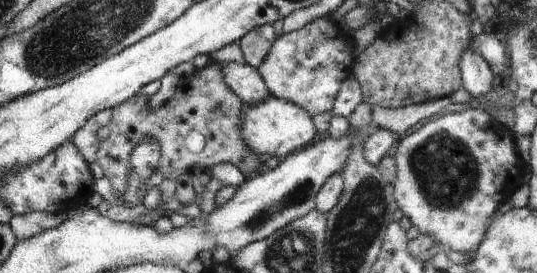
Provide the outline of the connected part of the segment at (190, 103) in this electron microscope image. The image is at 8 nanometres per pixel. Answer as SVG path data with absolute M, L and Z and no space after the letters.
M210 61L206 67L179 78L175 96L157 110L150 110L145 95L131 97L129 101L113 108L112 120L107 124L110 134L105 141L100 142L96 152L97 164L118 196L126 185L128 162L134 146L143 137L150 136L160 144L159 169L165 179L175 181L183 173L190 174L195 166L211 169L221 163L231 163L243 174L250 174L256 170L262 158L242 139L241 108L243 101L227 86L222 67Z

